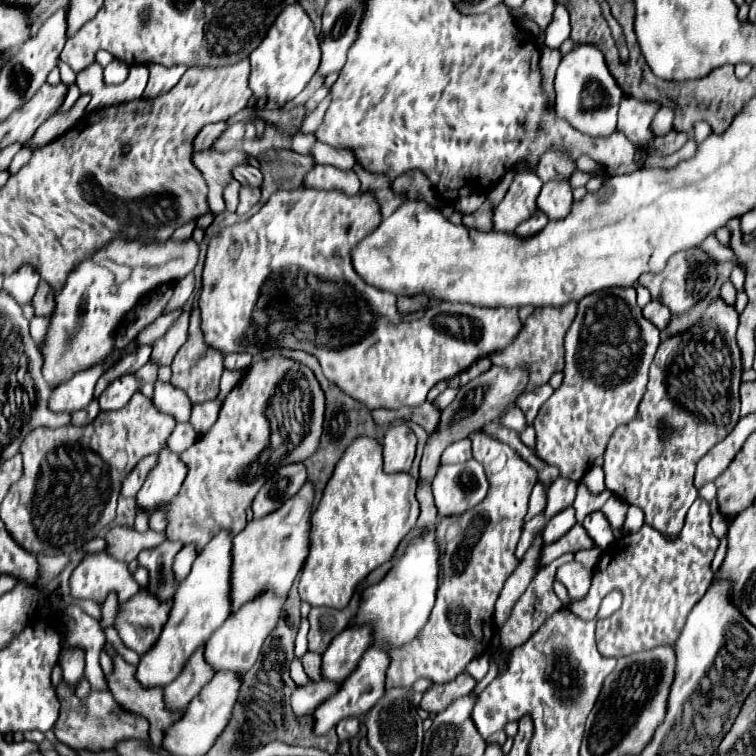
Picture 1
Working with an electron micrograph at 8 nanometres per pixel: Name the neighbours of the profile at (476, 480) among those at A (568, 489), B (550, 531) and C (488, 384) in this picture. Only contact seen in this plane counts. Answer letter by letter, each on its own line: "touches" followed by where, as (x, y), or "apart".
A: apart
B: apart
C: touches (436, 474)

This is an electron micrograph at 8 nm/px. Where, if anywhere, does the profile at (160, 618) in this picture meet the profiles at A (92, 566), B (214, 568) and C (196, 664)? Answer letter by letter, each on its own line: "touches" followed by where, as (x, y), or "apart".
A: touches (130, 598)
B: touches (161, 629)
C: apart

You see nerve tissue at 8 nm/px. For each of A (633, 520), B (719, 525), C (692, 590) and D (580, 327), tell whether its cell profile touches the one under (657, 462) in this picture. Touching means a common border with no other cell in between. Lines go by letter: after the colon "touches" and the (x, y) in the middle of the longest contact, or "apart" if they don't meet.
A: touches (640, 509)
B: apart
C: touches (682, 524)
D: touches (639, 403)

